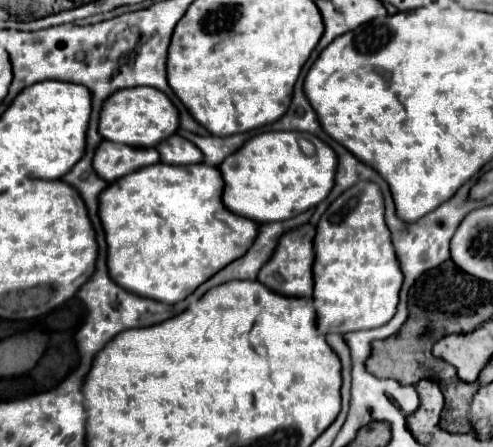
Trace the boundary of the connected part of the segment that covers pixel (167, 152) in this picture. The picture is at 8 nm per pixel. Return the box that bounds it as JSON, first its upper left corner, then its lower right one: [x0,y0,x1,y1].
[156,134,202,164]

